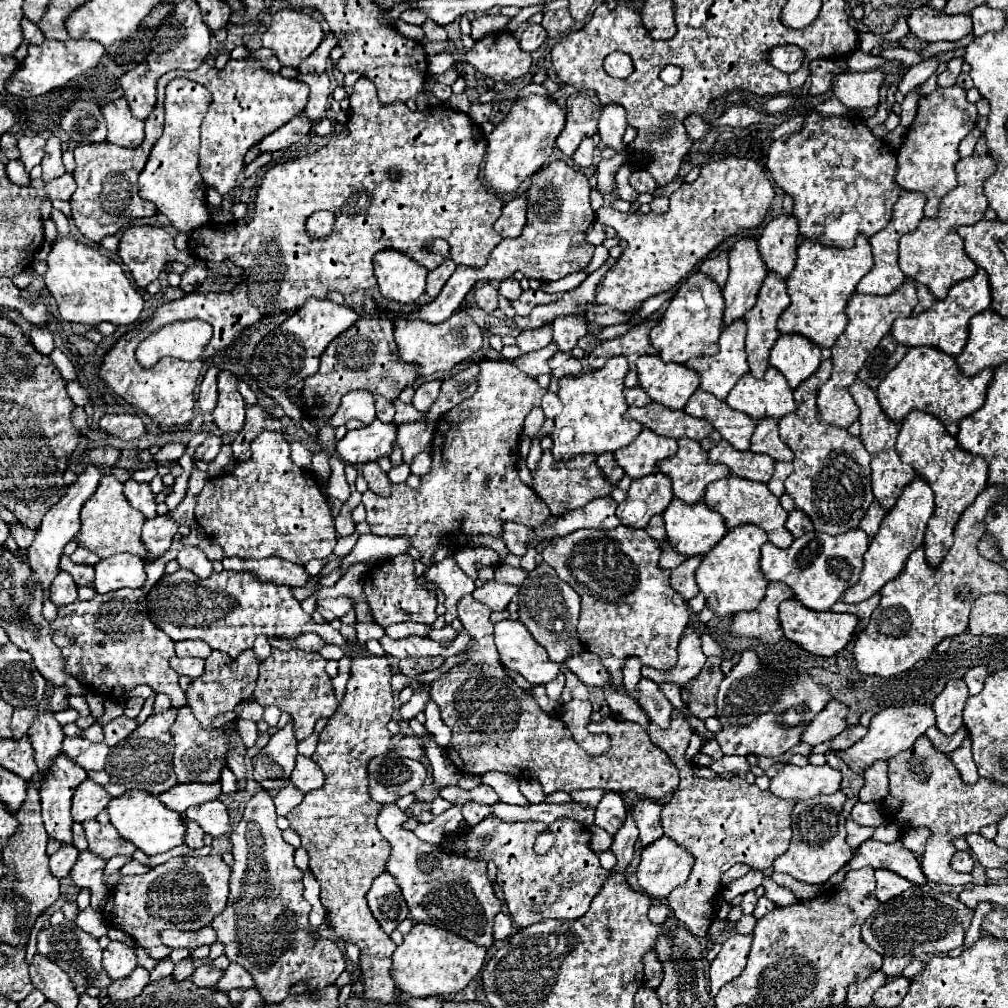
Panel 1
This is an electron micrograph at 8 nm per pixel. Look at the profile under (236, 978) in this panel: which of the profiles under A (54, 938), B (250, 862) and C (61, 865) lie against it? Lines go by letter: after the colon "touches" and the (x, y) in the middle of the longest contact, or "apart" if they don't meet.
A: apart
B: touches (246, 969)
C: apart

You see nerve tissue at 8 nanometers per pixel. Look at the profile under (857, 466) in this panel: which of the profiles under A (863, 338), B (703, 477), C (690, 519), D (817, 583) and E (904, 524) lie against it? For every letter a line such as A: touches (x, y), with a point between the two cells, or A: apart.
A: touches (817, 397)
B: apart
C: apart
D: touches (836, 534)
E: apart

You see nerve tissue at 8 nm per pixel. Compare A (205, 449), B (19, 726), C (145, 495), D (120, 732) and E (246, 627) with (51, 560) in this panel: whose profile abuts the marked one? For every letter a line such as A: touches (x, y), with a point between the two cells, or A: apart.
A: apart
B: apart
C: apart
D: apart
E: apart

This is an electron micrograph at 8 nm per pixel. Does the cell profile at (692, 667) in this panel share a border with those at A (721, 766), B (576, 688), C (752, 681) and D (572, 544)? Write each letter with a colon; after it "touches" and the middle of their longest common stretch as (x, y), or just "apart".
A: apart
B: apart
C: apart
D: touches (672, 666)

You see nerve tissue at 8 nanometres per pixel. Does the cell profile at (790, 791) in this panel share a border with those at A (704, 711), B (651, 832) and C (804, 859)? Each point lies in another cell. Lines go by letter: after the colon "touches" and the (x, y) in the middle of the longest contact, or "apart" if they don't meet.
A: apart
B: apart
C: touches (818, 794)

